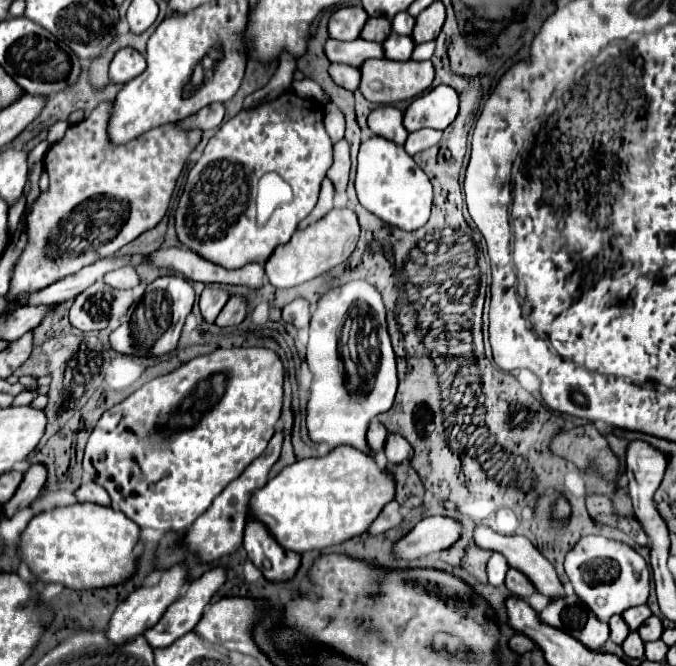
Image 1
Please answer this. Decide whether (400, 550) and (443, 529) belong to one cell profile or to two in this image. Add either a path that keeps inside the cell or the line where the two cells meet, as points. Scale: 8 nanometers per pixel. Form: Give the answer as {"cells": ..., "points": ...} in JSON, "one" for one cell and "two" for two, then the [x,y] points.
{"cells":"one","points":[[427,541]]}

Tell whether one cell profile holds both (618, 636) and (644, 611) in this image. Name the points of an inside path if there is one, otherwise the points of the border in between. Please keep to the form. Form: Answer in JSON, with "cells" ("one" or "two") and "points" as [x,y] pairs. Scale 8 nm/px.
{"cells":"two","points":[[622,614],[622,618],[625,620],[625,623],[627,623],[627,625],[629,626],[629,629],[631,629],[631,632]]}

